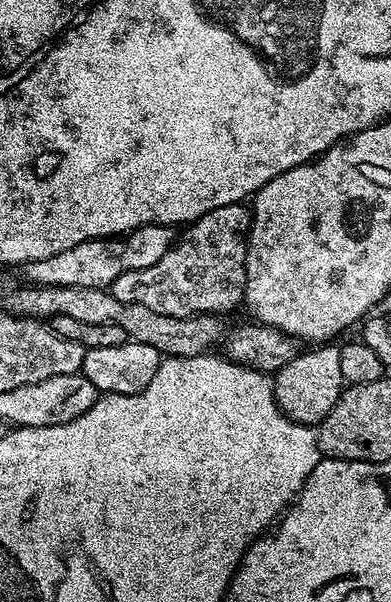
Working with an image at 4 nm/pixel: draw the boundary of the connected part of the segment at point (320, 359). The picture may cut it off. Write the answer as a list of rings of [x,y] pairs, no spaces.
[[[321,344],[310,348],[313,349],[300,351],[296,358],[274,373],[273,393],[276,404],[289,420],[297,424],[317,426],[335,406],[345,389],[345,383],[340,369],[339,346]]]

